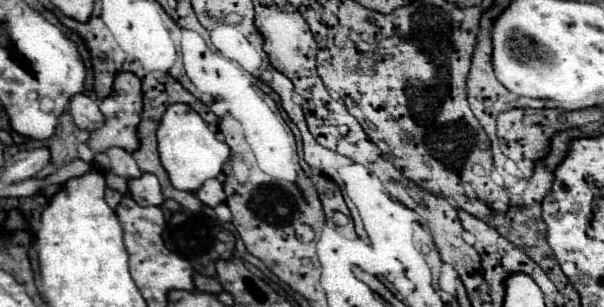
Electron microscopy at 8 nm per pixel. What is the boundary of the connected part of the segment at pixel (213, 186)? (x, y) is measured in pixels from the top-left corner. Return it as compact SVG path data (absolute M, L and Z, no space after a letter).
M217 178L207 180L195 194L197 194L197 198L199 198L203 204L207 204L207 206L211 206L211 208L215 208L217 204L225 202L225 192L223 192L223 186L221 186L221 182L219 182Z

